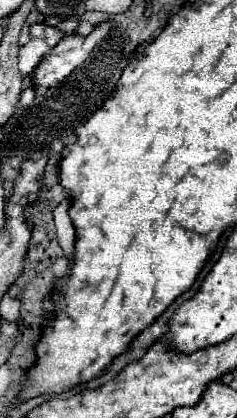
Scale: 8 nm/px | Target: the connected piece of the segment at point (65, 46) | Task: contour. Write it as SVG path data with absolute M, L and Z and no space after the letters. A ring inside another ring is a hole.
M102 22L94 26L94 30L88 36L80 36L80 34L64 36L54 48L48 50L48 54L34 70L32 74L34 84L42 88L60 84L70 72L74 72L78 66L82 66L82 62L86 62L94 46L98 46L98 42L106 38L106 34L110 34L110 22Z

